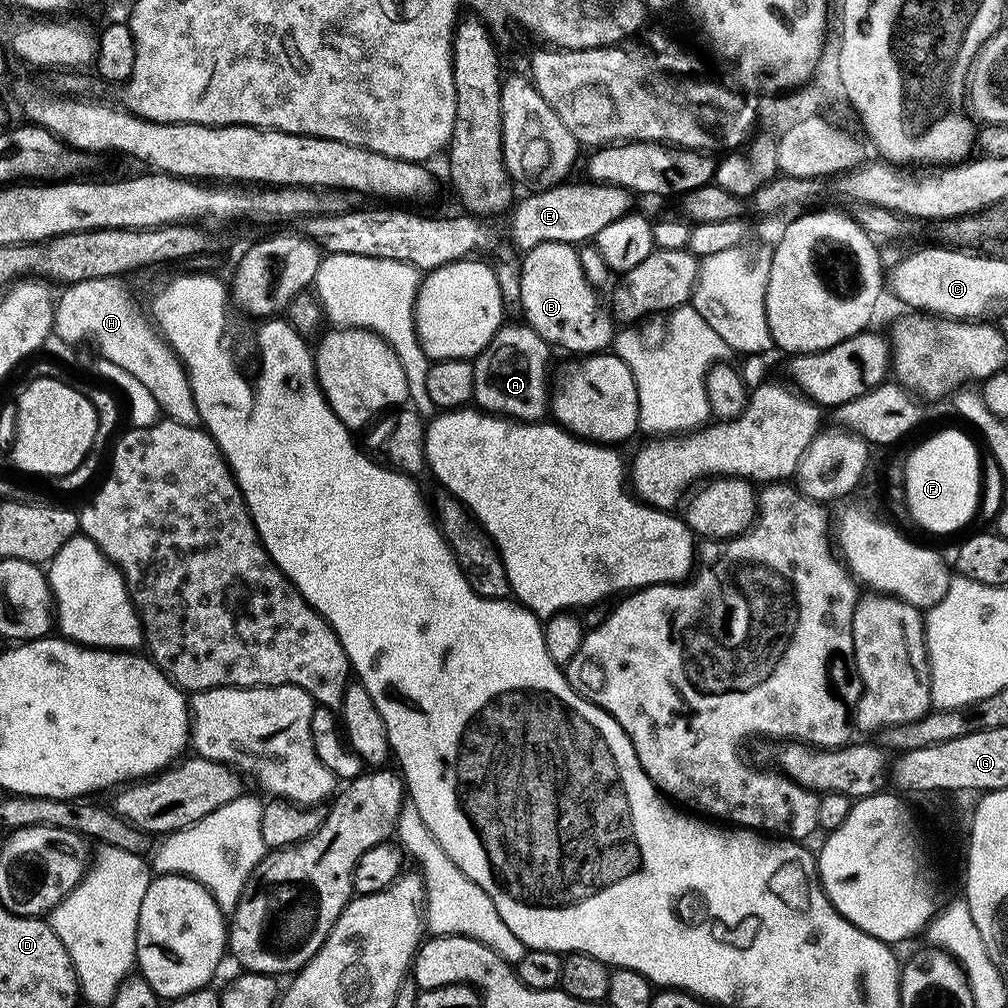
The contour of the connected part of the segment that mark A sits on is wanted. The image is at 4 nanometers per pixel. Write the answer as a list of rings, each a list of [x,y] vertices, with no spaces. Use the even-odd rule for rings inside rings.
[[[505,322],[494,338],[475,357],[475,407],[494,416],[503,416],[517,422],[540,422],[550,412],[550,384],[548,388],[548,345],[538,333],[523,322]]]

